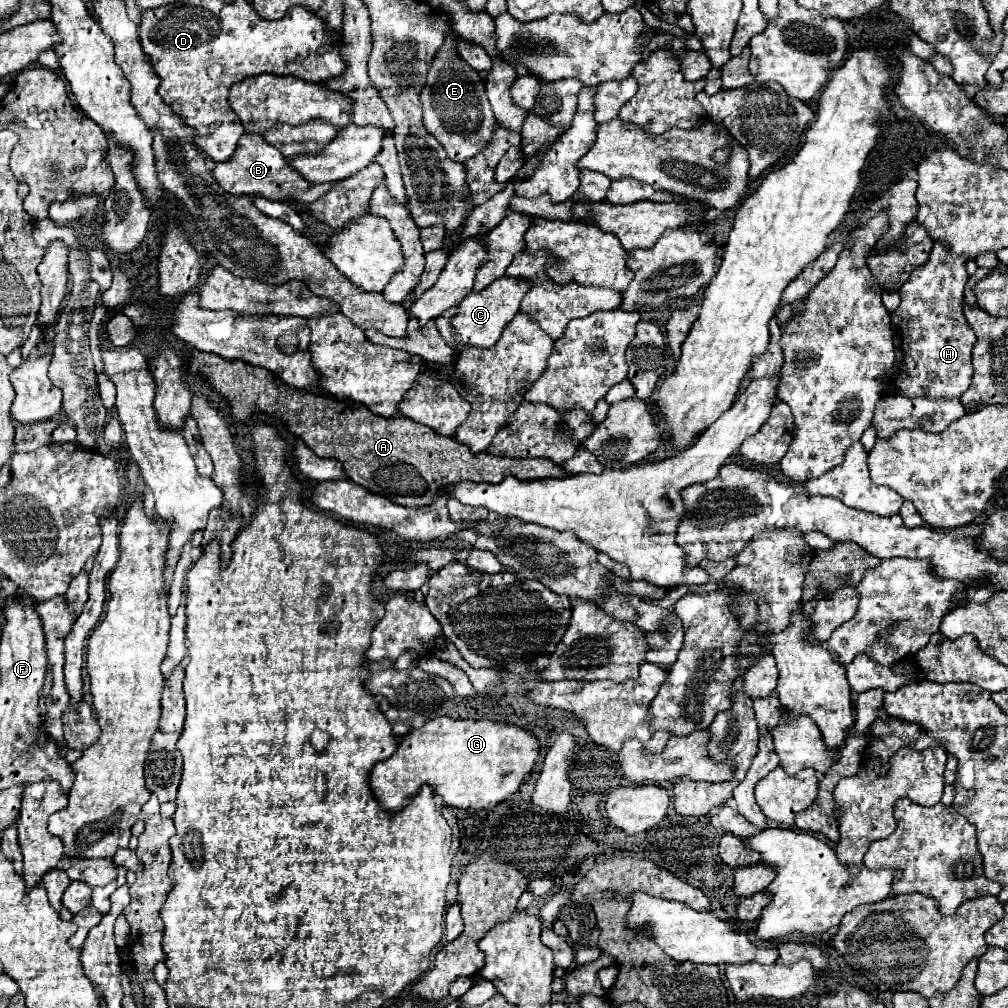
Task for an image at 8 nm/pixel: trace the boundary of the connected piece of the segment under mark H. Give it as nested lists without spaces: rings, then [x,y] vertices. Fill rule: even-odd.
[[[934,242],[930,260],[910,274],[910,280],[902,284],[900,306],[892,312],[892,336],[896,348],[896,364],[894,364],[894,386],[896,392],[908,398],[928,396],[962,396],[970,388],[972,380],[972,346],[976,342],[976,334],[970,324],[964,320],[962,302],[964,302],[964,286],[968,282],[968,272],[964,268],[968,256],[956,256],[946,246]]]

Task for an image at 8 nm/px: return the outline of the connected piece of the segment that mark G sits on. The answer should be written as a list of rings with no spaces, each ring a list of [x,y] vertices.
[[[446,716],[432,718],[418,730],[410,730],[402,740],[398,750],[378,762],[370,770],[370,790],[378,800],[380,808],[386,812],[400,812],[406,802],[416,796],[422,784],[428,784],[438,796],[442,796],[444,806],[450,808],[494,808],[506,796],[518,792],[524,778],[530,774],[534,762],[538,758],[538,740],[528,732],[512,724],[490,722],[490,720],[452,720]]]

